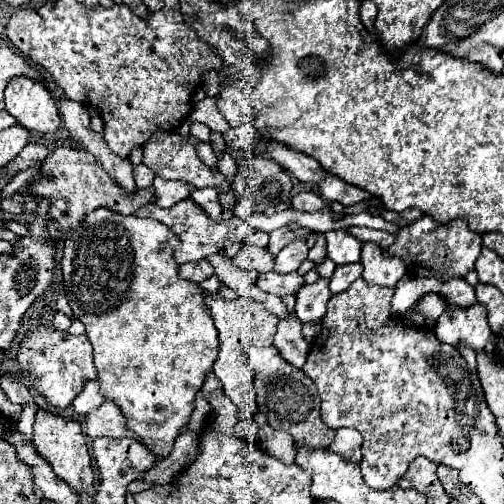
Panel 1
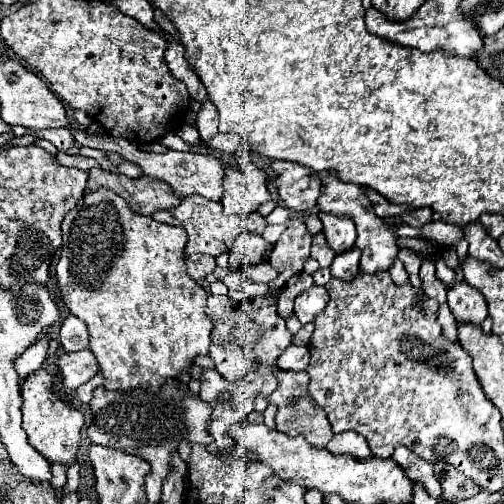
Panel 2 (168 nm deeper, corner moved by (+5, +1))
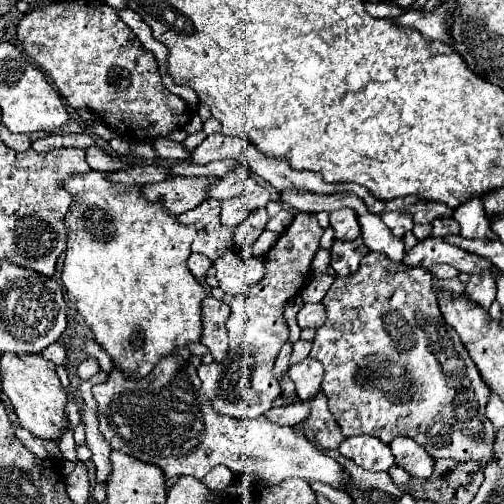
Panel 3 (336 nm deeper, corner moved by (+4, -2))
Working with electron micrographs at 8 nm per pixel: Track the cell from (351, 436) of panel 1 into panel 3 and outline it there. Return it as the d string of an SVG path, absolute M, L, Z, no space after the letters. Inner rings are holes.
M351 436L341 446L339 452L351 458L355 464L367 470L389 470L393 464L393 454L387 444L373 436Z

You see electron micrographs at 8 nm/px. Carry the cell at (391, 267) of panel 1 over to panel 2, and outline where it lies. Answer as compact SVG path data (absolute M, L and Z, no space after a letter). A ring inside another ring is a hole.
M320 171L316 173L316 177L322 181L320 187L320 197L318 197L318 209L324 213L332 213L332 215L348 215L358 231L358 239L356 239L356 247L362 251L362 259L360 259L360 271L368 273L368 275L376 275L380 271L388 271L398 255L398 247L396 247L396 237L394 233L388 229L388 225L374 215L374 209L370 207L370 201L362 195L362 187L354 185L354 183L344 183L338 179L338 175L334 171Z

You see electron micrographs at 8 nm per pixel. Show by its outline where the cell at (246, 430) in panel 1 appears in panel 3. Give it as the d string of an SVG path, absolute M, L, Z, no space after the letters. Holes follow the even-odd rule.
M297 400L295 404L289 404L289 406L271 408L265 416L271 422L279 422L279 424L285 424L285 426L295 426L295 424L301 424L309 416L309 412L311 412L311 406L307 402Z

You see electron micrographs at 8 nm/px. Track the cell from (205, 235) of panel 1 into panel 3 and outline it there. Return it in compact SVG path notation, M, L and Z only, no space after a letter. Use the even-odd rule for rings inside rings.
M209 198L207 202L199 204L197 208L181 214L177 220L183 224L191 224L197 228L197 240L193 242L191 250L205 254L207 258L215 260L223 256L227 250L233 248L233 228L223 226L219 222L219 208L221 202Z

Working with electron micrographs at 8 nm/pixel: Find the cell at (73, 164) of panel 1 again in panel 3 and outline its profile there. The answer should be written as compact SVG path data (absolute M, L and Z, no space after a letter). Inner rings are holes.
M175 176L169 178L169 182L159 182L159 184L145 184L143 186L143 196L149 202L159 202L163 204L171 214L179 216L195 206L199 206L203 200L207 200L207 190L213 186L219 178L215 176Z

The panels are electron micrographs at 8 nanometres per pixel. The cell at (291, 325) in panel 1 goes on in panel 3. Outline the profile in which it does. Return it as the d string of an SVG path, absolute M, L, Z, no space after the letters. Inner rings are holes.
M307 358L295 366L289 368L289 376L293 378L297 386L297 396L307 402L315 398L321 392L321 380L323 380L323 364L319 360Z

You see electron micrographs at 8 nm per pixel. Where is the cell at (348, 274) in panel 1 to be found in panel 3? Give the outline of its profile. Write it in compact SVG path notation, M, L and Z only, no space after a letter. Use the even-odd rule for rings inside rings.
M355 238L351 242L333 242L331 248L331 266L335 268L337 276L347 276L353 274L359 268L361 258L367 254L367 246L363 244L363 238Z

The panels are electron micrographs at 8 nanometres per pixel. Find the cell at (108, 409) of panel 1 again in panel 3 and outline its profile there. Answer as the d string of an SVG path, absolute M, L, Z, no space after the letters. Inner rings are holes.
M169 354L167 358L159 360L157 366L147 374L145 378L129 378L123 374L123 370L113 368L109 374L109 380L105 384L97 384L93 388L93 396L99 402L99 432L105 436L109 446L113 450L121 450L129 456L135 456L143 462L159 466L167 478L173 476L193 476L201 480L211 468L225 464L235 474L257 474L261 480L265 480L269 486L279 484L285 478L297 476L303 480L323 482L333 488L339 488L339 484L349 484L351 478L345 474L345 470L339 466L337 460L331 456L319 452L305 436L293 434L291 426L281 426L275 422L269 422L265 416L257 418L231 418L225 414L217 414L211 400L201 396L199 392L201 382L195 372L195 366L187 362L179 354Z

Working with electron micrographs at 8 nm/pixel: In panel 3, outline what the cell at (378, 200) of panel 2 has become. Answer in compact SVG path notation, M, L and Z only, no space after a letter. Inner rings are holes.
M417 202L413 206L409 206L411 214L415 214L415 224L429 224L435 218L449 218L453 216L453 210L447 204L441 202Z

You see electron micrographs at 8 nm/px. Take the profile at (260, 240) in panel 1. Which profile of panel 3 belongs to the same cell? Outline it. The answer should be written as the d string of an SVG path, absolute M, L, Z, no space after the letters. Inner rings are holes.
M255 208L251 214L249 214L249 220L255 228L265 228L269 216L267 216L267 210L265 208Z

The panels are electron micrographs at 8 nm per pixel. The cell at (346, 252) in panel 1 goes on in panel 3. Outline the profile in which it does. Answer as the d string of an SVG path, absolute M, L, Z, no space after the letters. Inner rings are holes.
M341 208L329 214L331 218L331 228L335 230L335 238L337 240L353 240L359 238L361 228L357 222L357 214L351 208Z

